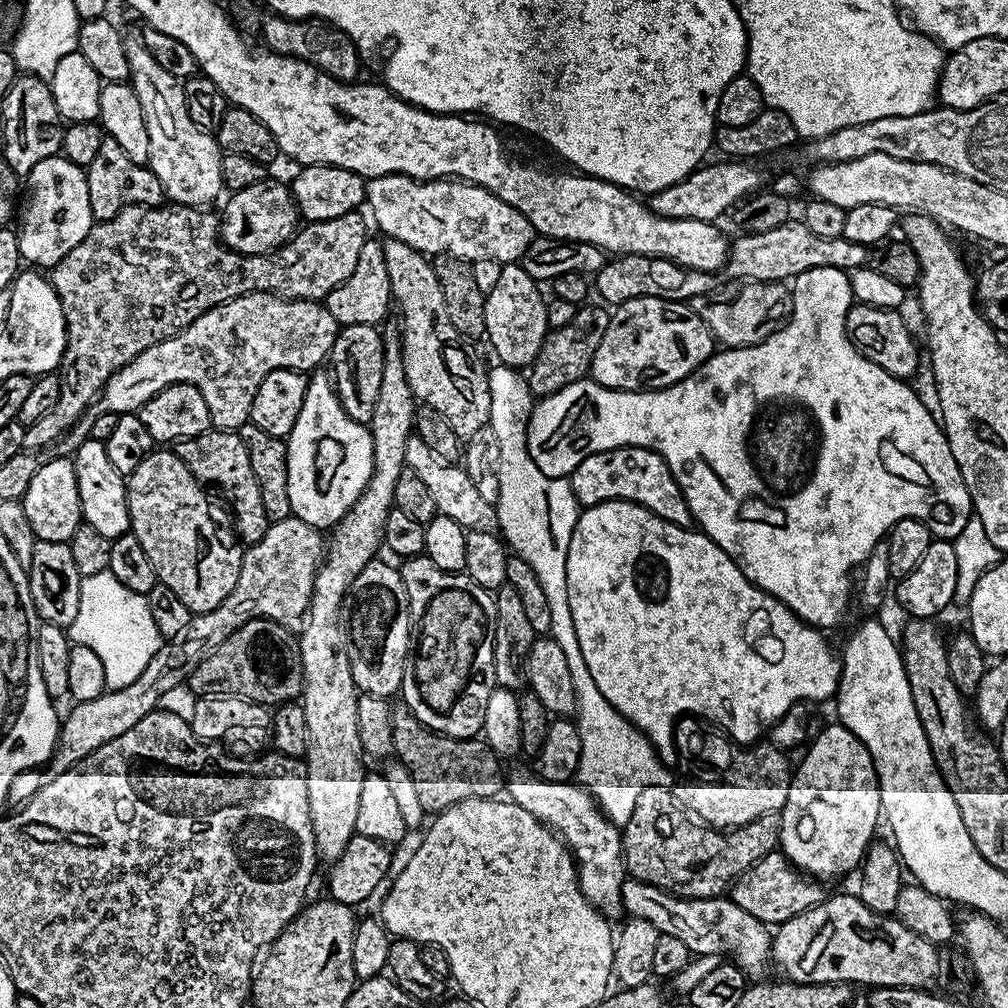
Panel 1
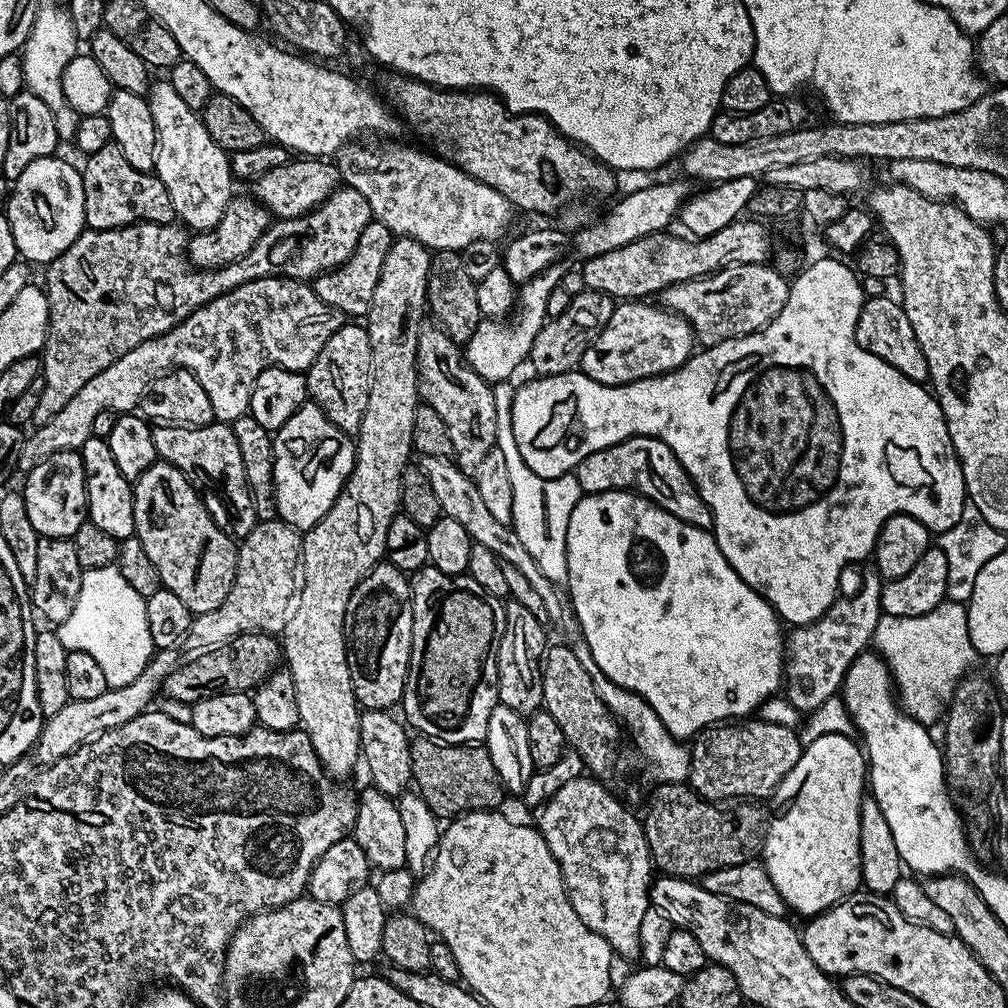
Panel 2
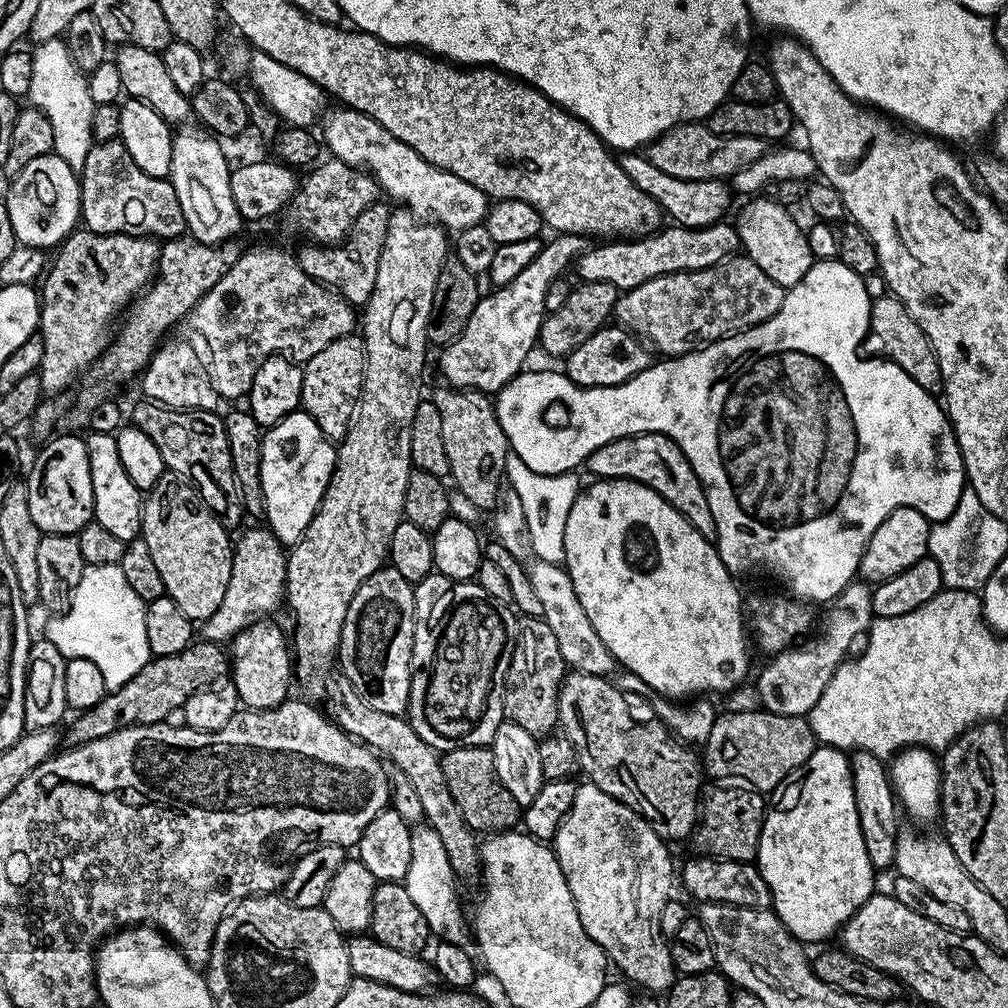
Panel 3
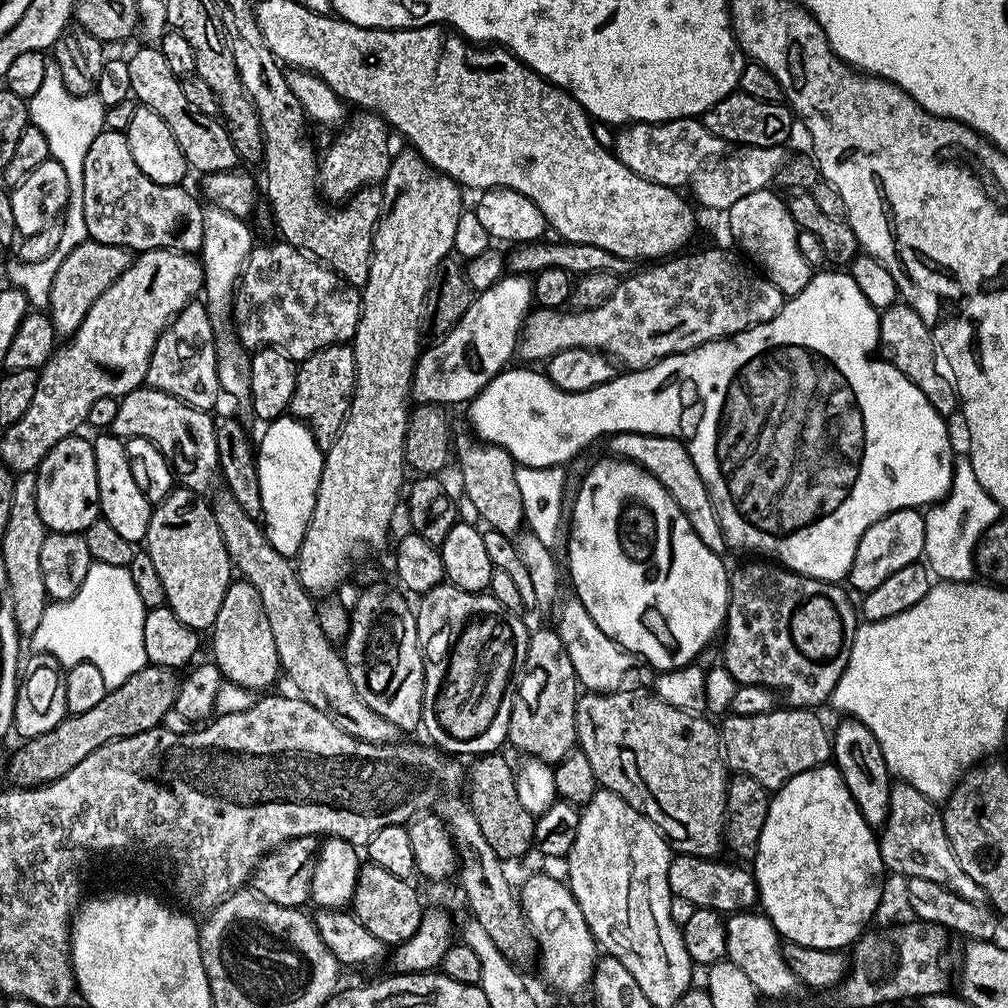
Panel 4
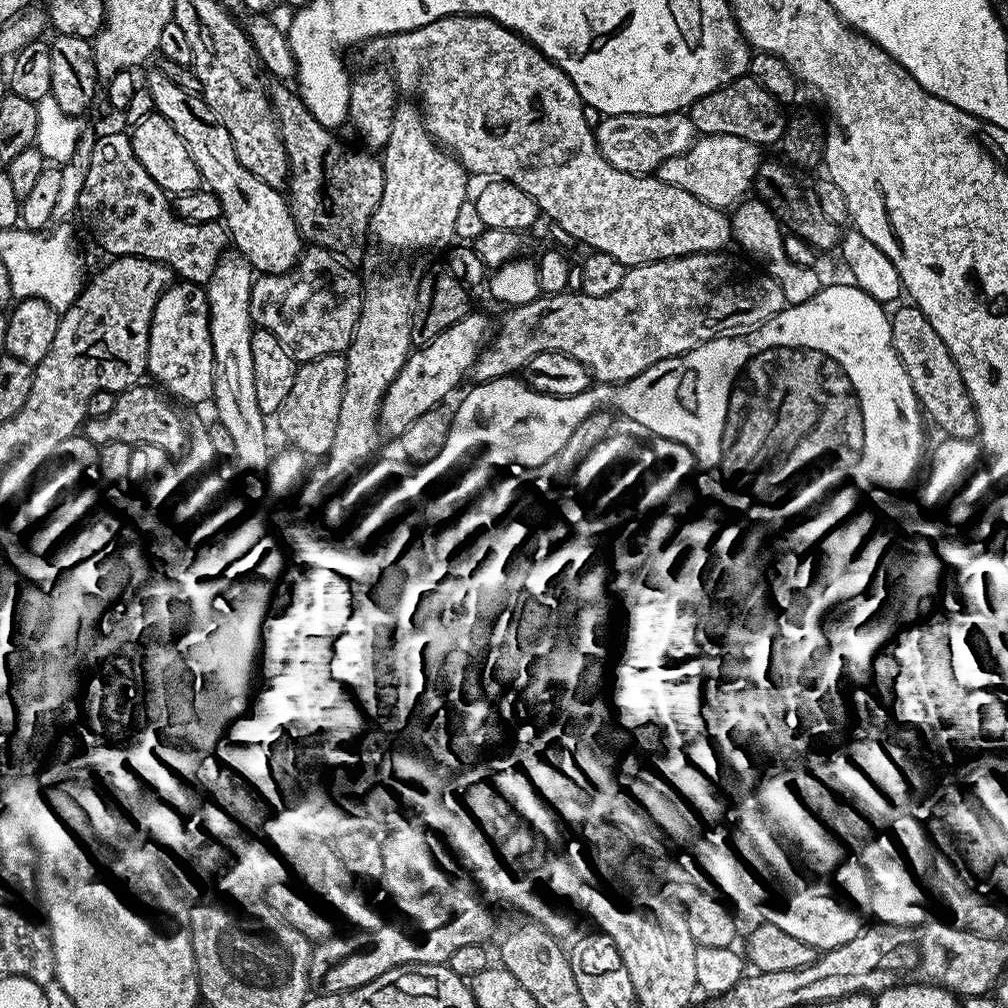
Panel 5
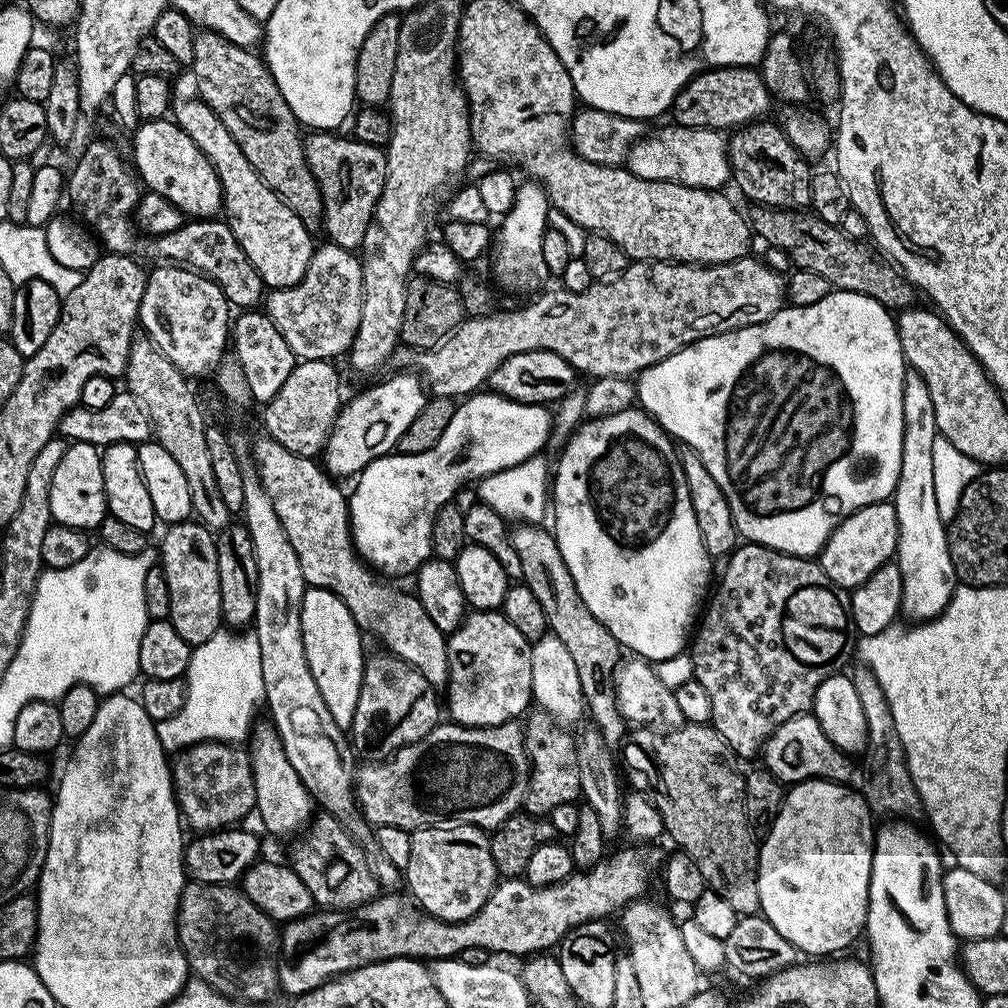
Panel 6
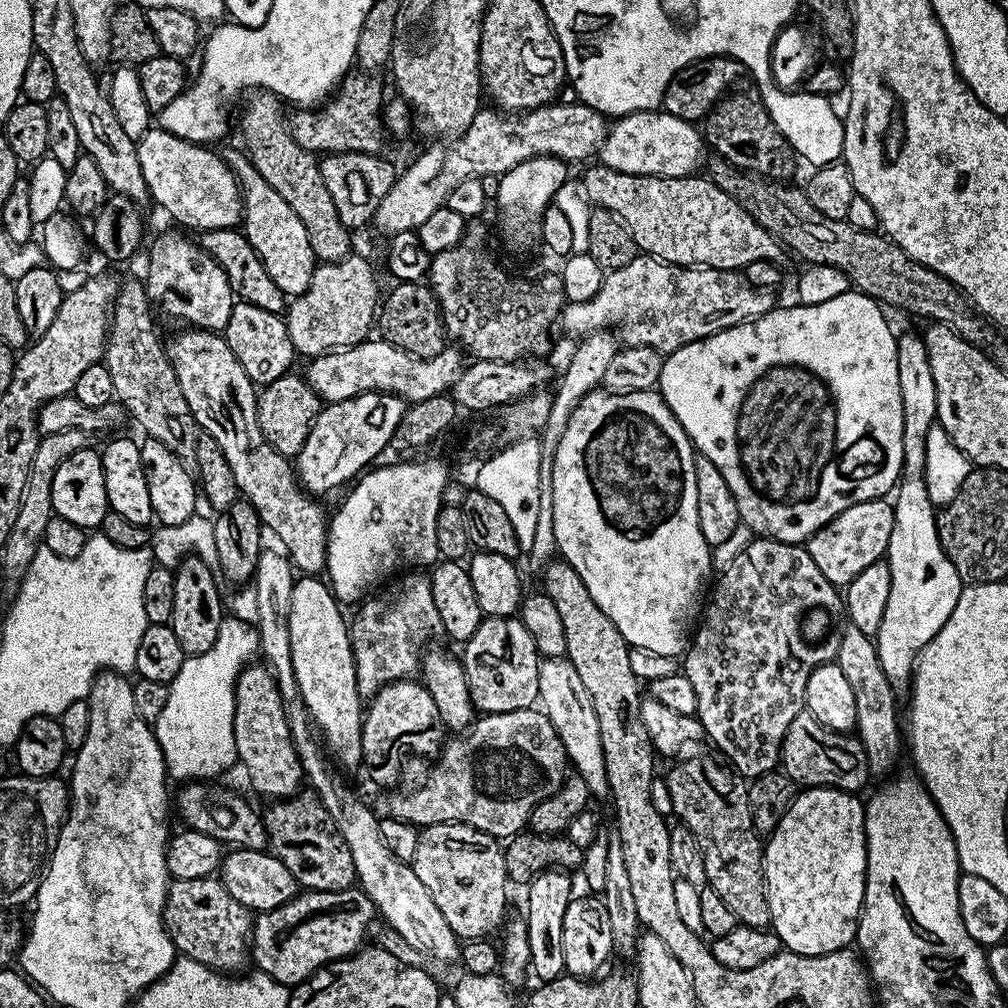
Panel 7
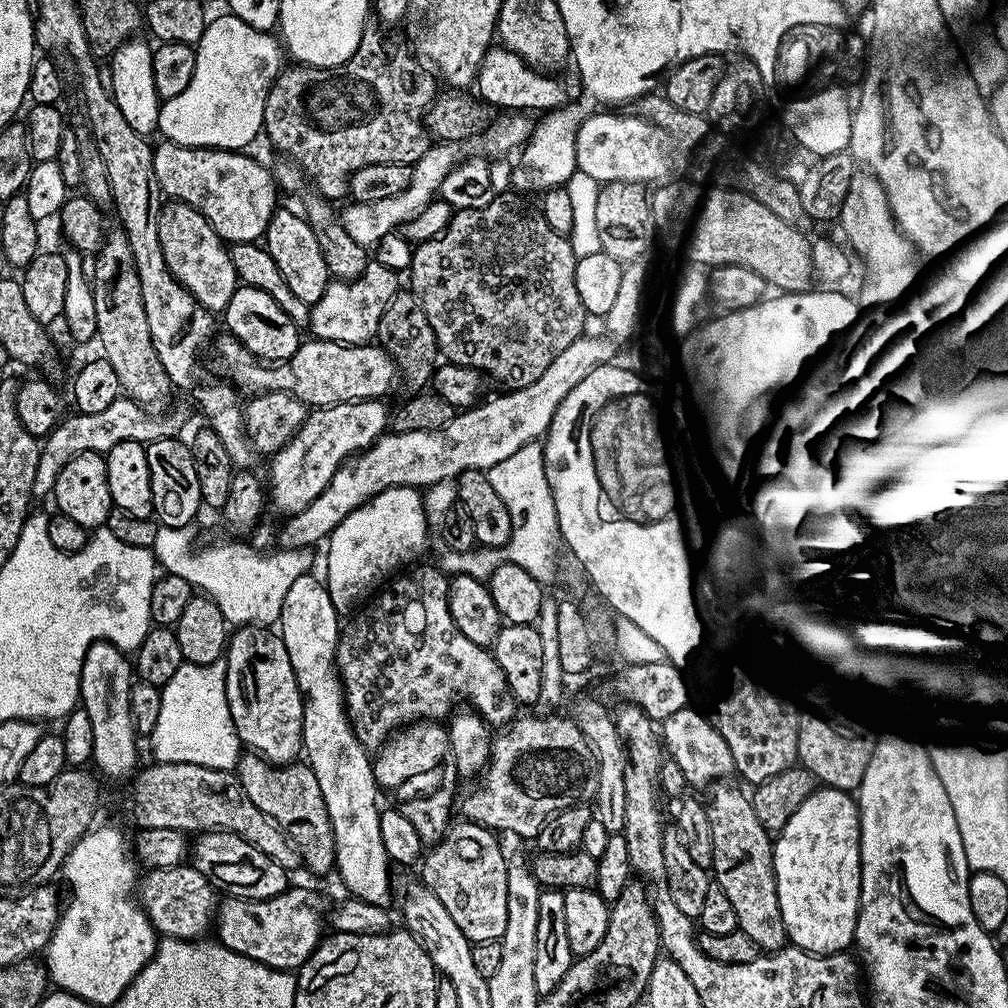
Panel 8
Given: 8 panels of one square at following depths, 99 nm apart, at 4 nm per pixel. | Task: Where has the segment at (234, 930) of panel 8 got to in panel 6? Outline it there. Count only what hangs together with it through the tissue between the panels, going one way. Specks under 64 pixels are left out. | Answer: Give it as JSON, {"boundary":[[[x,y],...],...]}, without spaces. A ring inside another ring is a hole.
{"boundary":[[[632,847],[636,848],[624,848],[614,856],[609,855],[593,868],[587,869],[586,874],[573,874],[560,884],[551,884],[545,888],[536,888],[524,878],[501,879],[490,894],[490,898],[482,906],[482,910],[478,910],[478,914],[453,924],[447,924],[434,916],[421,914],[407,899],[404,901],[400,896],[392,896],[396,894],[377,895],[376,899],[369,904],[359,904],[351,910],[313,910],[307,916],[287,921],[279,933],[276,966],[280,978],[279,987],[283,991],[285,988],[290,994],[289,997],[295,998],[322,986],[327,980],[333,980],[335,976],[341,976],[344,972],[367,964],[376,964],[379,960],[393,960],[399,956],[431,962],[448,957],[459,957],[460,952],[464,950],[481,947],[491,954],[505,952],[508,956],[528,958],[533,954],[555,949],[572,928],[577,928],[579,924],[585,924],[591,920],[604,920],[611,912],[616,910],[618,912],[623,906],[645,895],[644,891],[652,880],[652,863],[655,862],[656,856],[652,852],[643,852],[640,849],[643,847]]]}

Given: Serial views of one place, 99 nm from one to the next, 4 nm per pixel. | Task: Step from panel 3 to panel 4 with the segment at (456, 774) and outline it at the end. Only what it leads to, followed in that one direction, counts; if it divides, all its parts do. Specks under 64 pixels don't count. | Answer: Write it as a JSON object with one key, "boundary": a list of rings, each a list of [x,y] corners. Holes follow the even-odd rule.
{"boundary":[[[485,754],[471,761],[472,769],[468,772],[470,778],[468,803],[482,828],[483,837],[490,842],[490,846],[502,861],[509,862],[526,855],[528,847],[530,849],[533,847],[536,818],[518,802],[513,767],[509,767],[507,758],[500,755],[504,754]]]}

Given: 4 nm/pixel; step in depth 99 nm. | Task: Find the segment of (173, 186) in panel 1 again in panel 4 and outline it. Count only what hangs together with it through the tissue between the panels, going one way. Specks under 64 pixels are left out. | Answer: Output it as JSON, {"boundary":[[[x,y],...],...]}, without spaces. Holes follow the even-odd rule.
{"boundary":[[[211,206],[204,208],[204,233],[198,259],[204,266],[204,287],[202,303],[212,318],[212,331],[216,334],[216,365],[218,366],[218,382],[220,391],[225,397],[233,396],[236,400],[251,401],[250,394],[250,359],[249,349],[236,339],[233,325],[230,323],[232,299],[236,296],[236,286],[240,275],[244,273],[244,264],[253,250],[254,239],[248,229],[248,220],[240,220],[234,214],[226,214],[226,210],[218,210]]]}

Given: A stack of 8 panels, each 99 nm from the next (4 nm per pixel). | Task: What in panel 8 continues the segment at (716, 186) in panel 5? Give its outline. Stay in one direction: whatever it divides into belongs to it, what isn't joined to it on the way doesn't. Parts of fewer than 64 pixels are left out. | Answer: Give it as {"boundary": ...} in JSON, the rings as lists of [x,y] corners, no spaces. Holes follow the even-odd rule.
{"boundary":[[[599,110],[593,113],[592,116],[586,118],[582,122],[580,128],[577,130],[576,134],[576,166],[578,171],[582,174],[590,174],[590,178],[594,178],[598,182],[611,182],[613,180],[631,180],[633,182],[649,182],[648,180],[659,181],[661,178],[659,176],[664,176],[668,172],[668,164],[670,168],[670,148],[666,143],[666,137],[664,133],[658,130],[658,126],[654,126],[650,122],[646,122],[641,118],[641,116],[633,116],[631,114],[625,114],[625,116],[615,116],[615,111],[612,110]]]}

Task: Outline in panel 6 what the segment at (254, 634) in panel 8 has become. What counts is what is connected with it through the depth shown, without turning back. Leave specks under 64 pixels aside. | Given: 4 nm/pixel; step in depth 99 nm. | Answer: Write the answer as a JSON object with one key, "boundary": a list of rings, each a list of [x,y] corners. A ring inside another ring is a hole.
{"boundary":[[[257,721],[248,739],[253,784],[255,784],[255,811],[260,816],[265,828],[272,834],[284,836],[296,830],[301,831],[313,817],[314,801],[305,784],[298,777],[298,772],[290,764],[282,746],[280,735],[271,721]]]}

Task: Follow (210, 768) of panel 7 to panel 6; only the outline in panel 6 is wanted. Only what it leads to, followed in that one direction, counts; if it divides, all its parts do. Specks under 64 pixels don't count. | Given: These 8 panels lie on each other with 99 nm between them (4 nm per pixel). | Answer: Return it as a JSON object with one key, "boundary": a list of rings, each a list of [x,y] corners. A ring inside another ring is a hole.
{"boundary":[[[221,630],[212,636],[212,644],[208,644],[208,664],[200,664],[200,676],[186,676],[188,697],[184,700],[184,708],[176,715],[175,723],[180,724],[180,732],[164,732],[162,739],[165,749],[176,754],[192,745],[208,741],[220,741],[223,744],[239,745],[247,741],[253,729],[256,707],[264,704],[264,683],[262,682],[262,649],[258,646],[255,634],[233,634]]]}

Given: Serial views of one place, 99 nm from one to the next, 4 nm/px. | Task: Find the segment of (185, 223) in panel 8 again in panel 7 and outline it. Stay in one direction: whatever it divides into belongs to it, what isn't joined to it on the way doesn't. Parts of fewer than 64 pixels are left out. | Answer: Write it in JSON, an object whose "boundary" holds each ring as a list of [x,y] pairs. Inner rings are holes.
{"boundary":[[[175,231],[162,233],[148,252],[148,276],[144,280],[148,299],[166,315],[185,320],[185,325],[220,332],[230,322],[234,303],[226,270],[222,270],[222,266],[218,266],[218,262],[206,254],[199,242],[188,237],[191,235]]]}

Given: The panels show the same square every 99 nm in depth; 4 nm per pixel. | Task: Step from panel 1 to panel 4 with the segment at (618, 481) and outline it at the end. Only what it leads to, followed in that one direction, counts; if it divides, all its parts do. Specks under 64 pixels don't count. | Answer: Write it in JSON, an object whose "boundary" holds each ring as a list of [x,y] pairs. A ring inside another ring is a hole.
{"boundary":[[[615,432],[614,435],[607,437],[606,444],[608,444],[607,455],[609,457],[629,460],[632,464],[645,468],[654,478],[658,478],[658,482],[662,482],[670,498],[674,498],[682,514],[686,514],[694,534],[702,538],[702,542],[709,550],[721,554],[729,551],[728,540],[718,522],[716,507],[710,498],[706,482],[702,482],[702,474],[698,474],[690,454],[680,441],[675,440],[672,436],[655,436],[645,432]]]}

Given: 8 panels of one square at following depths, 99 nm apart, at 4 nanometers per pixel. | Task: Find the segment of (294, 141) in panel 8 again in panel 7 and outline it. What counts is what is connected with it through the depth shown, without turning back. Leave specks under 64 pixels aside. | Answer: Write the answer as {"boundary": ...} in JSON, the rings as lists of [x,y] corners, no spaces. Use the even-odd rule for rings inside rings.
{"boundary":[[[359,75],[345,76],[335,89],[334,95],[323,106],[315,110],[297,111],[300,113],[293,120],[291,117],[292,137],[296,139],[298,146],[317,154],[333,152],[376,154],[381,151],[380,147],[384,144],[384,138],[386,139],[384,121],[381,120],[381,111],[386,103],[384,88],[376,78]]]}

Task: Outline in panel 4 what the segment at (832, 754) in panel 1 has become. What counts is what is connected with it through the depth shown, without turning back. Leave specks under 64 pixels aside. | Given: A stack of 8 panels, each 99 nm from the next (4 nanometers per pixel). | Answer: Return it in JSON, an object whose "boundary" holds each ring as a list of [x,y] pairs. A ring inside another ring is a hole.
{"boundary":[[[827,762],[808,769],[804,773],[799,773],[774,792],[768,801],[766,822],[762,826],[762,834],[754,853],[754,859],[756,859],[754,875],[759,907],[785,941],[815,948],[847,949],[849,946],[855,945],[856,941],[864,935],[866,929],[871,925],[868,923],[871,922],[872,915],[880,908],[880,899],[884,896],[884,876],[886,877],[886,869],[880,857],[880,842],[873,825],[867,824],[862,818],[862,814],[842,778],[840,769],[836,767],[835,763]]]}

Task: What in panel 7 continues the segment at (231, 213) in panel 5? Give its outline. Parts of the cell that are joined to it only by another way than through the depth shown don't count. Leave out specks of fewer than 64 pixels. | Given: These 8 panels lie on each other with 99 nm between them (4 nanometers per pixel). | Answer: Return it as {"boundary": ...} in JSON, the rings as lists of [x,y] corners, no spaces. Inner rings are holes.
{"boundary":[[[237,148],[223,149],[222,155],[228,163],[228,169],[235,174],[237,182],[240,183],[240,194],[244,198],[244,237],[248,239],[250,246],[254,246],[258,258],[262,258],[266,274],[274,278],[274,286],[278,286],[278,290],[282,290],[285,297],[301,296],[310,286],[318,263],[314,250],[310,250],[310,238],[306,238],[306,226],[302,226],[302,218],[298,218],[298,214],[290,210],[282,194],[278,194],[278,190],[274,190],[274,186],[270,186],[270,182],[266,182],[262,174],[258,174],[247,151]]]}

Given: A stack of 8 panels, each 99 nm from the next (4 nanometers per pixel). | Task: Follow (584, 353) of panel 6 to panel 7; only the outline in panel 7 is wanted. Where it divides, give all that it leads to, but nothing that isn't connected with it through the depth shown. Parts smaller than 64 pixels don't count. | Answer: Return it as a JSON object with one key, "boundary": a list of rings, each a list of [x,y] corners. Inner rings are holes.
{"boundary":[[[638,254],[626,266],[613,268],[605,275],[598,294],[594,294],[592,300],[577,304],[565,303],[558,324],[568,332],[577,332],[580,338],[600,329],[615,330],[627,347],[650,347],[661,354],[667,354],[684,344],[718,334],[730,326],[738,326],[746,320],[757,320],[772,311],[772,296],[769,289],[753,286],[740,270],[668,264],[655,256]],[[369,338],[352,348],[341,348],[317,356],[306,371],[306,379],[321,401],[337,404],[367,392],[391,392],[408,404],[425,398],[443,396],[454,386],[458,374],[466,367],[466,356],[459,347],[445,346],[434,358],[423,360],[395,348],[383,338]]]}

